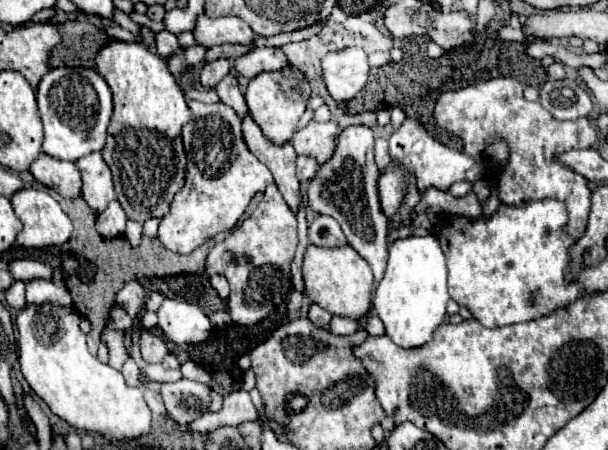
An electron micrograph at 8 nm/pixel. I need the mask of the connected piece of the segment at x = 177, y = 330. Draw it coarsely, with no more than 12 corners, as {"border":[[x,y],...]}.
{"border":[[165,299],[159,327],[173,343],[201,343],[211,333],[193,303]]}

